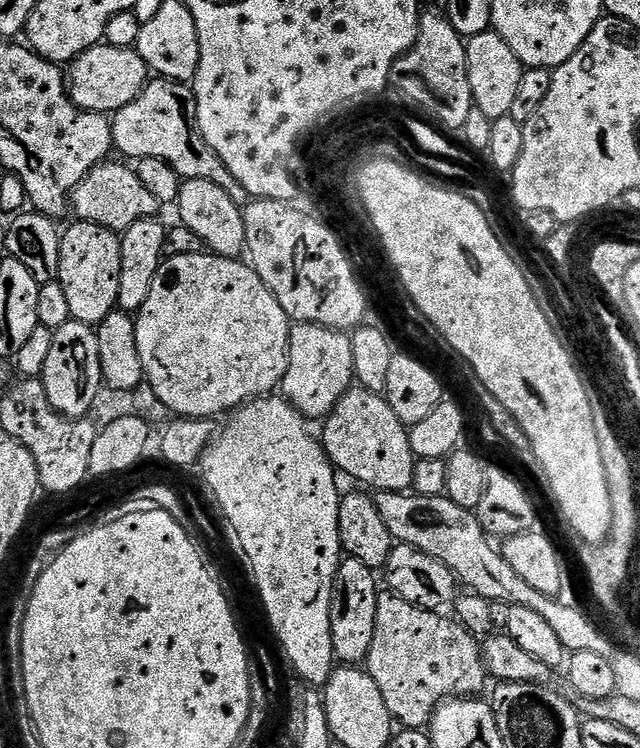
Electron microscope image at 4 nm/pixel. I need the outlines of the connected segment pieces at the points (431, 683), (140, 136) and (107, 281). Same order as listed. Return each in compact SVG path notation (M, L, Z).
M387 590L381 591L378 598L374 642L370 642L366 670L374 682L378 682L378 690L382 690L386 710L390 710L393 721L408 730L427 729L432 716L444 701L479 697L484 683L490 680L488 669L484 667L482 644L477 637L471 636L455 619L447 620L439 611L414 606Z
M163 78L149 79L143 90L128 106L122 106L111 117L112 143L115 151L121 152L129 161L142 158L162 158L184 180L205 180L214 182L214 186L222 186L226 194L230 194L230 202L241 210L248 205L250 199L246 186L226 170L222 158L206 146L206 138L202 138L200 127L196 124L196 102L194 92L187 83L179 80Z
M85 220L72 222L60 237L60 275L58 283L66 294L72 319L99 326L106 314L118 308L118 278L122 278L120 236Z

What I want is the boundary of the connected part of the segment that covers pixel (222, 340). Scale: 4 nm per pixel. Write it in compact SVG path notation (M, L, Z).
M207 251L169 255L134 319L145 381L177 417L212 420L281 387L292 324L243 259Z

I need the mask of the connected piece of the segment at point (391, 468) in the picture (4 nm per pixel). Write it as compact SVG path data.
M359 386L349 388L323 424L324 452L343 475L345 472L346 475L353 476L360 483L357 485L376 492L407 492L411 489L414 466L418 458L412 453L408 437L409 429L398 418L398 414L394 414L394 410L390 410L387 399L381 393L371 392Z

